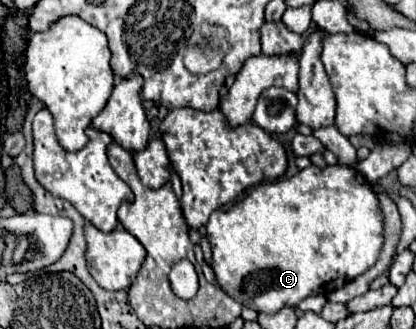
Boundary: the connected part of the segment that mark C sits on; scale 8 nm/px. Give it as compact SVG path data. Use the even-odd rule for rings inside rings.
M311 165L291 179L281 177L255 187L227 211L213 211L207 239L213 247L213 271L219 287L245 307L277 313L281 307L297 307L309 295L329 295L371 269L383 245L383 211L369 181L355 167L319 169Z

